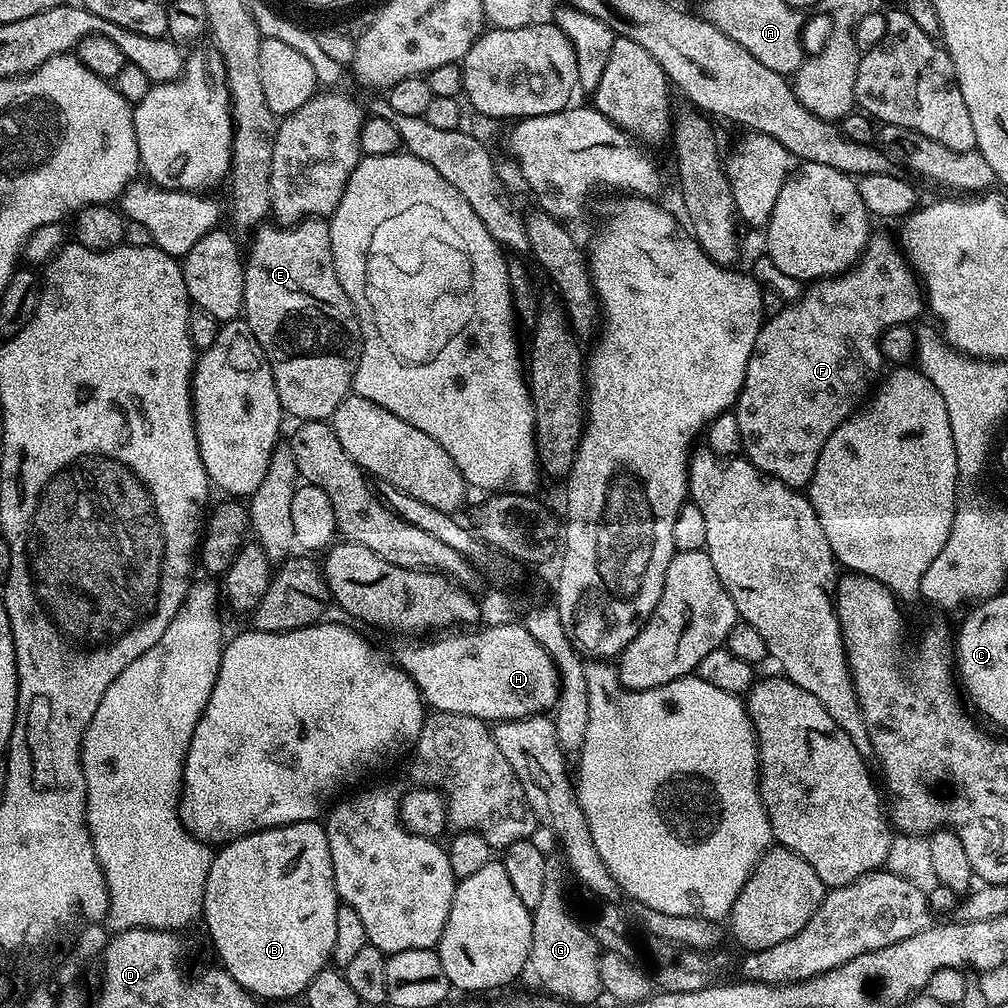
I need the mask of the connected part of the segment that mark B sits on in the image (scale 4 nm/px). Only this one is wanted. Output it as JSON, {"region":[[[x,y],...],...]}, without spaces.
{"region":[[[303,820],[297,824],[283,824],[281,828],[267,828],[261,832],[252,832],[248,836],[238,836],[228,841],[213,855],[210,862],[210,874],[206,874],[206,890],[202,905],[202,924],[208,927],[208,936],[220,955],[219,963],[246,991],[261,1001],[284,1000],[287,996],[299,997],[310,986],[314,974],[318,974],[331,961],[334,950],[334,918],[338,907],[334,866],[330,862],[330,846],[324,833],[323,823],[316,820]]]}

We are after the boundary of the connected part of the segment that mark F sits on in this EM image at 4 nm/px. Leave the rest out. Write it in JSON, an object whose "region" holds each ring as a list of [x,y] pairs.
{"region":[[[873,235],[860,259],[848,271],[809,283],[801,291],[799,300],[769,315],[761,323],[752,357],[746,366],[744,386],[734,405],[738,430],[742,430],[743,455],[763,475],[781,480],[787,488],[800,490],[807,486],[818,466],[822,446],[826,446],[830,434],[838,430],[840,423],[861,407],[873,387],[872,376],[879,377],[880,367],[885,367],[884,355],[880,353],[880,336],[895,324],[916,322],[912,320],[918,319],[925,308],[922,285],[912,265],[904,259],[897,241],[893,237],[891,240],[888,236]]]}

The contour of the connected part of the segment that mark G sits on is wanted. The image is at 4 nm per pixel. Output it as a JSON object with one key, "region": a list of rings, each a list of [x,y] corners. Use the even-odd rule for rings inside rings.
{"region":[[[559,855],[548,856],[546,862],[546,886],[542,886],[542,899],[538,906],[531,909],[532,937],[528,962],[530,972],[540,979],[555,999],[561,1002],[569,1000],[572,1004],[592,1004],[602,996],[600,975],[598,974],[599,955],[602,951],[596,939],[587,927],[576,921],[574,913],[568,909],[568,900],[564,897],[566,864]]]}

